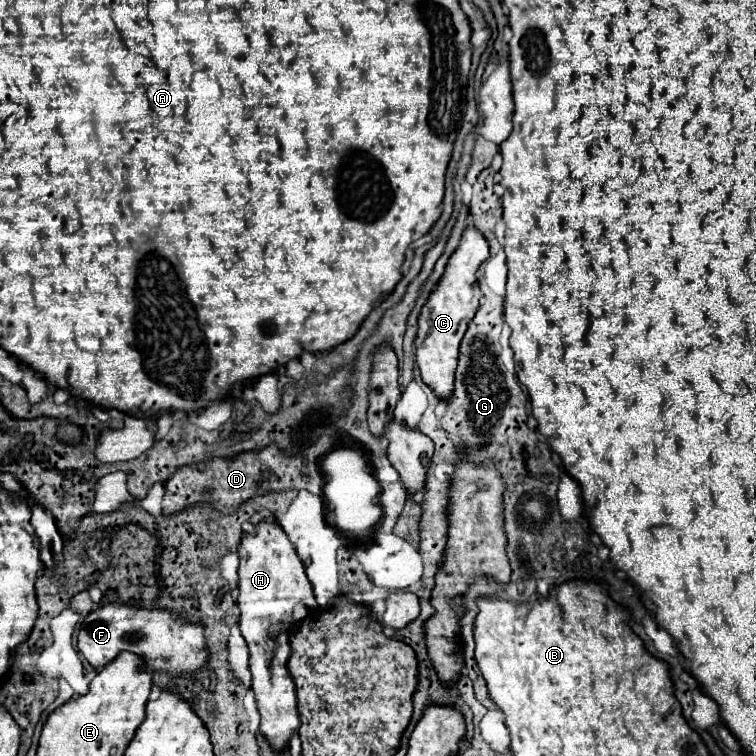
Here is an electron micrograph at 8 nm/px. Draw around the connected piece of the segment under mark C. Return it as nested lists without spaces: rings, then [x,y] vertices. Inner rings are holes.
[[[469,225],[457,249],[447,261],[445,273],[441,275],[437,287],[429,295],[427,303],[421,309],[419,315],[419,333],[415,339],[417,345],[417,365],[421,369],[423,381],[441,397],[449,397],[453,391],[453,379],[455,379],[455,367],[457,367],[457,355],[459,355],[459,343],[467,331],[467,325],[471,317],[475,317],[477,307],[479,307],[479,297],[481,291],[473,291],[477,277],[475,271],[477,267],[489,257],[489,243],[483,237],[483,233],[475,227]]]

